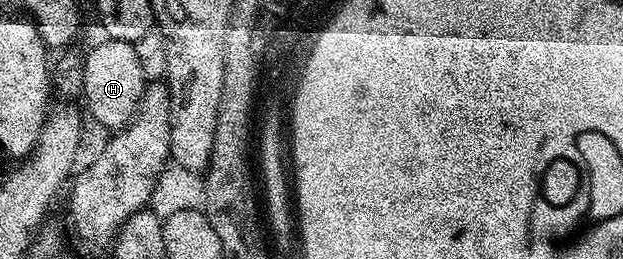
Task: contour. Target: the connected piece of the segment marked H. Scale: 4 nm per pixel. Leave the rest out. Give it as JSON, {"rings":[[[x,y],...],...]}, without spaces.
{"rings":[[[108,38],[102,39],[102,44],[97,44],[93,49],[86,51],[85,55],[85,69],[83,70],[83,101],[85,100],[84,107],[87,109],[89,107],[89,112],[94,116],[92,118],[98,125],[101,125],[106,130],[120,130],[125,127],[126,124],[129,123],[130,120],[133,119],[133,115],[137,113],[137,107],[139,106],[139,102],[141,101],[141,96],[145,93],[145,89],[147,87],[147,79],[145,80],[145,68],[141,65],[141,56],[137,53],[139,50],[137,44],[128,44],[127,42],[123,42],[122,40],[111,40]]]}

